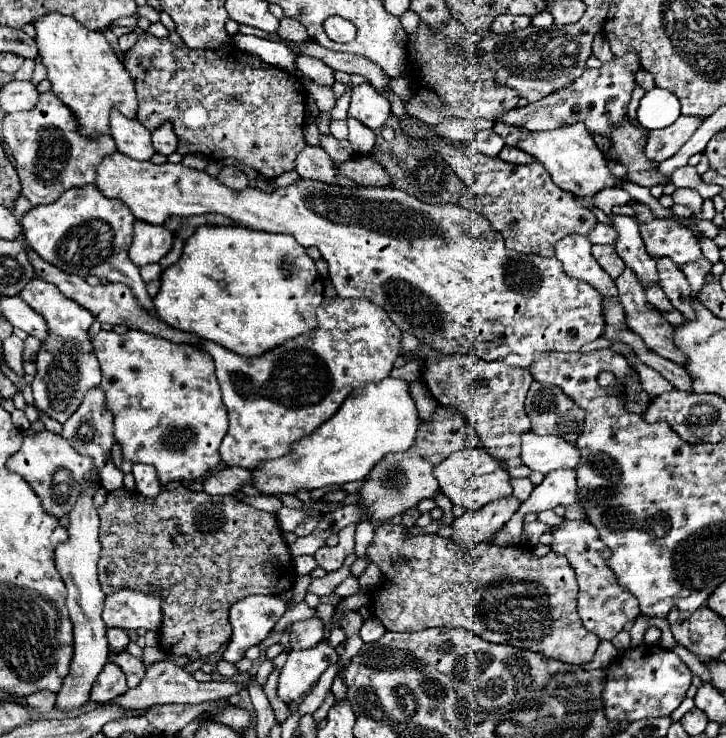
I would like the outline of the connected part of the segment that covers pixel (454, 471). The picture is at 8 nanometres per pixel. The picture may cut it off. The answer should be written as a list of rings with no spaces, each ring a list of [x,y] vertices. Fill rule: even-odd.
[[[471,448],[471,450],[461,450],[451,454],[439,466],[435,466],[435,478],[441,486],[441,492],[453,504],[463,506],[467,510],[479,510],[489,502],[495,502],[513,494],[509,474],[483,448]]]

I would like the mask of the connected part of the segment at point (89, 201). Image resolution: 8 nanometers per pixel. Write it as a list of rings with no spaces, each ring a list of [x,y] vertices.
[[[93,184],[67,190],[57,202],[51,206],[35,206],[31,208],[23,220],[23,236],[25,242],[49,264],[61,268],[67,274],[75,274],[81,278],[97,276],[109,282],[127,284],[137,300],[155,314],[153,302],[145,290],[145,282],[141,280],[139,268],[129,258],[129,246],[133,242],[133,224],[137,220],[127,210],[127,206],[119,200],[105,198]]]

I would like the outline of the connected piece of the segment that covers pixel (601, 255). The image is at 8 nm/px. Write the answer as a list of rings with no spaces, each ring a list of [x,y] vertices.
[[[593,246],[593,256],[595,256],[595,260],[599,262],[599,266],[601,266],[613,280],[625,270],[623,260],[615,254],[615,248],[613,248],[613,246]]]

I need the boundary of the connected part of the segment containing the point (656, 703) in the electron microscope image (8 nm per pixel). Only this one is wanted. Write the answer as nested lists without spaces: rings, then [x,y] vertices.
[[[641,644],[631,652],[637,652],[637,658],[623,656],[619,658],[619,662],[613,662],[605,668],[607,674],[603,688],[605,716],[619,722],[669,716],[685,700],[685,694],[691,688],[693,678],[691,670],[675,652],[663,650],[657,644],[651,644],[651,648],[647,644]]]

